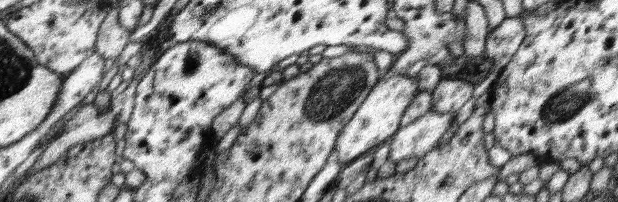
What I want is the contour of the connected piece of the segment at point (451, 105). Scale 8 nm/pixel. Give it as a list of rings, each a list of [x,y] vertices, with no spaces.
[[[441,79],[432,93],[431,111],[437,113],[456,113],[472,97],[474,85],[455,79]]]

